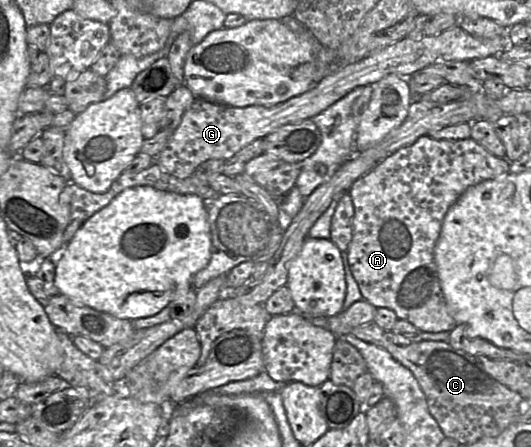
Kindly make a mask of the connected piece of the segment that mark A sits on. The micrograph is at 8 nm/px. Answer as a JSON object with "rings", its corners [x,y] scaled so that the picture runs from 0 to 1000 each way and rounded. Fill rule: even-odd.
{"rings":[[[795,304],[672,400],[657,425],[667,459],[667,488],[653,573],[682,671],[708,689],[740,694],[751,714],[772,720],[793,743],[849,740],[861,723],[838,678],[817,579],[817,557],[836,485],[883,418],[953,394],[960,387],[959,378],[953,356],[928,347],[887,309],[823,315],[808,304]]]}

